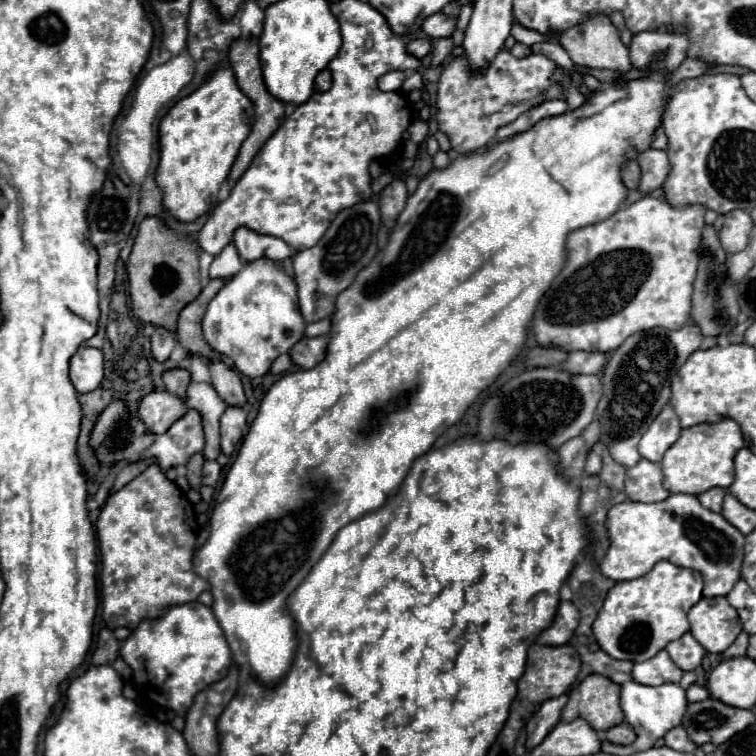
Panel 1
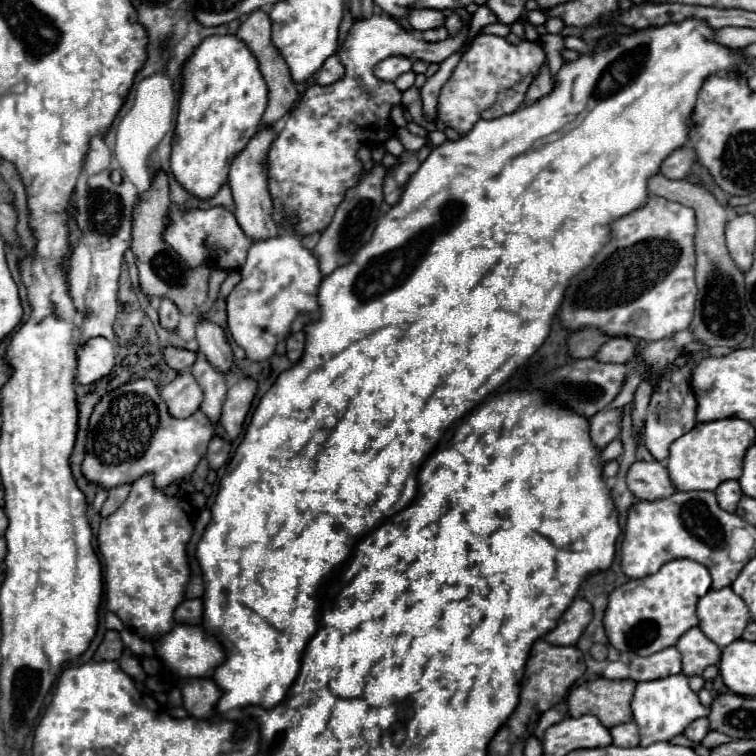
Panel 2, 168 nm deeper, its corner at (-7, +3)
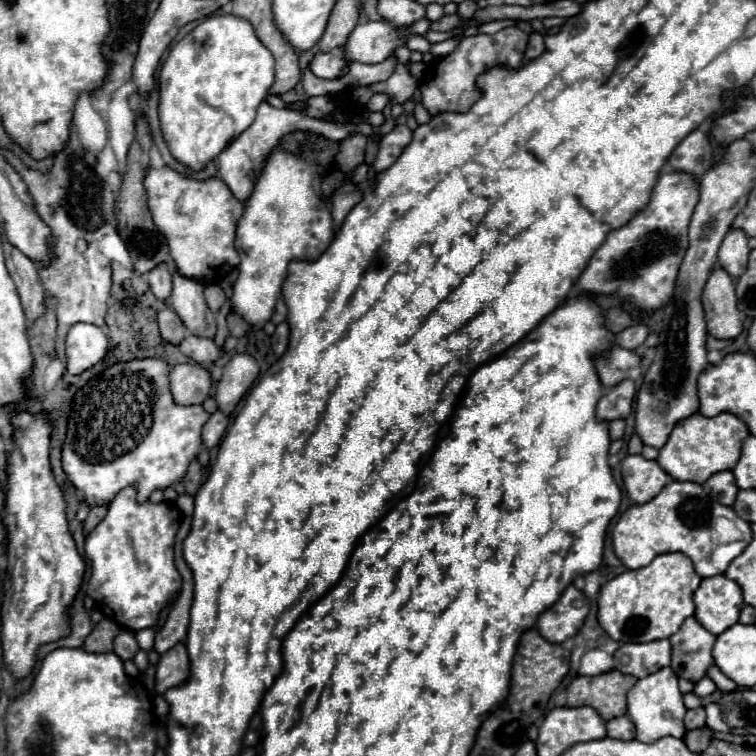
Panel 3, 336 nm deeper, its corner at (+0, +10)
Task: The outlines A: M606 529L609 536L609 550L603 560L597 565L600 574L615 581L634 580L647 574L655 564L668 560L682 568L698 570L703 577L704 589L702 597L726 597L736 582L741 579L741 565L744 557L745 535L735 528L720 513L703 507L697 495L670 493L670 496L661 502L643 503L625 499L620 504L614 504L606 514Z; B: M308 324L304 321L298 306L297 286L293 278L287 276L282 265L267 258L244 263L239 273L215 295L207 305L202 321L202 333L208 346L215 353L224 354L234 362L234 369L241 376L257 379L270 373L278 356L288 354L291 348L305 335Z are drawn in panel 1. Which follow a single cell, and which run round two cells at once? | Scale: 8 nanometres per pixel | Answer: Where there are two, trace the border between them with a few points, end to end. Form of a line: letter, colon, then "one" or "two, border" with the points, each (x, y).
A: one
B: one

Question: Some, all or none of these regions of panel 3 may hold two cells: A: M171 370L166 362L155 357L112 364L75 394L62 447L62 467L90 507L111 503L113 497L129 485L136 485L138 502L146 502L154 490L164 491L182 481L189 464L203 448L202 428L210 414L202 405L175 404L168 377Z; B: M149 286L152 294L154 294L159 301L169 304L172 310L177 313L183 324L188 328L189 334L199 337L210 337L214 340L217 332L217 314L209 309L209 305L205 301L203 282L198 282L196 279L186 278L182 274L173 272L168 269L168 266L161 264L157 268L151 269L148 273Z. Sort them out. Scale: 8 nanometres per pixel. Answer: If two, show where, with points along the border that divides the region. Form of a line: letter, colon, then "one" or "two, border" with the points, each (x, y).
A: one
B: two, border (173, 272), (171, 275), (171, 291), (167, 298), (168, 303)

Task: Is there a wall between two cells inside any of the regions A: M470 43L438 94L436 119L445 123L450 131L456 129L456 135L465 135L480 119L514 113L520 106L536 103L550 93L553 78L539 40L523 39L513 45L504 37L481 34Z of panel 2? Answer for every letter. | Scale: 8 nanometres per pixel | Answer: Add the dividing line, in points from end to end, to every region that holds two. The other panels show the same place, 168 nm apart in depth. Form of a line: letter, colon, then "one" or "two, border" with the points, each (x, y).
A: two, border (546, 62), (539, 67), (539, 70), (527, 86), (523, 104)

